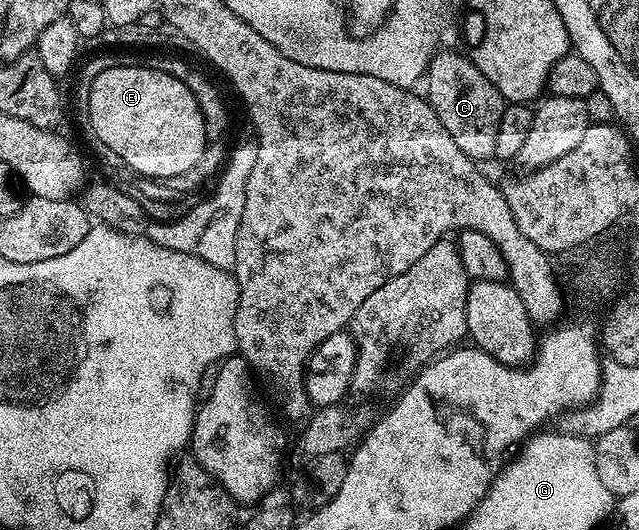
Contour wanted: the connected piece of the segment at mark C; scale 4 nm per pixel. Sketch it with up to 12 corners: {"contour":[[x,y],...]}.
{"contour":[[440,49],[425,97],[457,148],[495,158],[505,99],[466,53]]}

